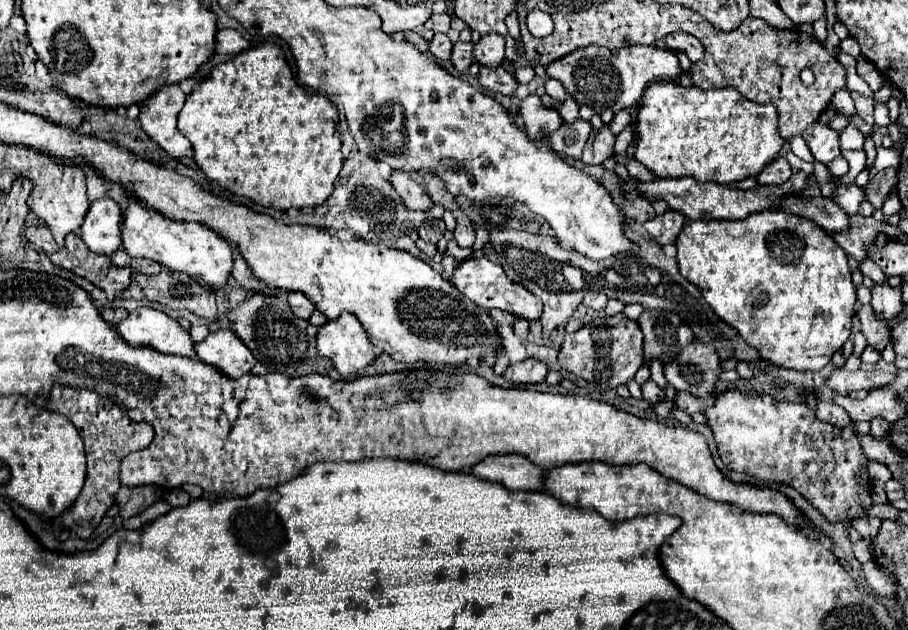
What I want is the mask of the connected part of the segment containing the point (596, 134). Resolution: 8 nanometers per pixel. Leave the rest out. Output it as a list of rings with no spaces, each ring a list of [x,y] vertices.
[[[604,125],[598,131],[594,129],[586,141],[582,161],[594,163],[594,165],[604,163],[614,153],[614,141],[616,141],[616,135],[608,129],[608,125]]]

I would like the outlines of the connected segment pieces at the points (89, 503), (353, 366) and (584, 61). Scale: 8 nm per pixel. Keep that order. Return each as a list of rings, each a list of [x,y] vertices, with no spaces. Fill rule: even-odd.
[[[54,385],[50,399],[46,403],[46,409],[54,409],[62,415],[66,415],[74,425],[78,425],[80,437],[84,441],[86,459],[88,459],[88,475],[84,481],[84,487],[80,495],[76,497],[74,505],[70,505],[66,511],[62,511],[58,517],[54,517],[54,525],[60,529],[70,529],[82,539],[88,539],[92,531],[98,527],[102,517],[106,515],[108,507],[114,503],[116,491],[120,489],[120,461],[144,447],[154,437],[154,431],[144,421],[132,421],[114,401],[102,399],[96,391],[86,389],[66,389],[62,385]]]
[[[340,315],[340,319],[328,321],[326,325],[322,325],[318,329],[316,341],[318,341],[318,353],[328,357],[334,363],[334,367],[338,369],[338,373],[344,377],[358,375],[362,369],[366,369],[376,359],[374,345],[370,343],[366,333],[362,331],[362,325],[358,323],[356,315]]]
[[[590,45],[552,61],[546,67],[546,73],[552,79],[558,79],[580,105],[590,105],[596,113],[602,113],[604,109],[612,109],[616,113],[620,109],[636,105],[648,81],[676,79],[680,75],[680,65],[674,51],[658,45],[634,45],[616,51],[606,51],[606,47]]]

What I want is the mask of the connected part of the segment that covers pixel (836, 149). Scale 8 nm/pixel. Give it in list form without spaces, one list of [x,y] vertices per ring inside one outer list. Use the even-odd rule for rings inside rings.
[[[820,121],[812,123],[802,137],[806,139],[812,155],[816,161],[820,163],[830,163],[832,159],[836,159],[840,155],[840,141],[838,141],[838,133],[826,125],[822,125]]]

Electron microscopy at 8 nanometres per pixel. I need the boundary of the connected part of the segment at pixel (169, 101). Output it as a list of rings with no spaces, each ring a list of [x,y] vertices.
[[[164,85],[152,93],[140,107],[140,123],[150,139],[154,139],[170,157],[190,157],[192,143],[176,127],[176,117],[184,105],[186,93],[180,85]]]

